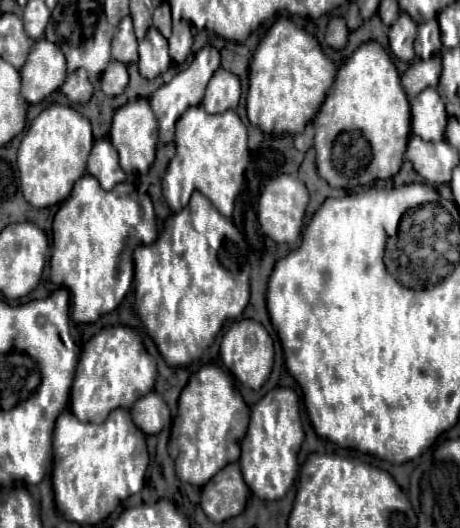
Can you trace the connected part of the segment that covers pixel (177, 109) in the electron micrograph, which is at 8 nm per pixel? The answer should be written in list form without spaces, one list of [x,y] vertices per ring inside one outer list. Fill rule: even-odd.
[[[206,46],[206,48],[202,48],[202,50],[194,56],[192,64],[190,64],[186,70],[178,72],[168,84],[162,84],[162,86],[150,96],[150,106],[152,106],[152,110],[154,110],[154,114],[156,114],[158,122],[160,122],[160,142],[162,142],[162,144],[174,142],[174,138],[176,138],[176,122],[182,118],[182,114],[184,114],[190,106],[198,106],[198,104],[202,102],[204,90],[206,90],[210,78],[214,76],[214,72],[218,70],[218,66],[220,66],[220,52],[218,52],[216,48],[212,48],[212,46]]]

